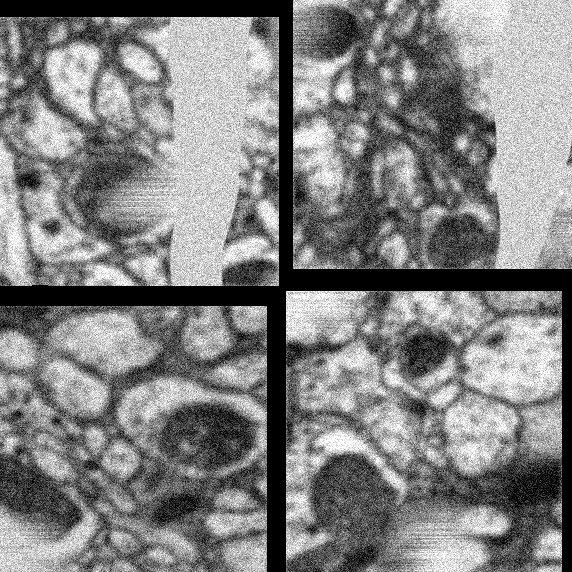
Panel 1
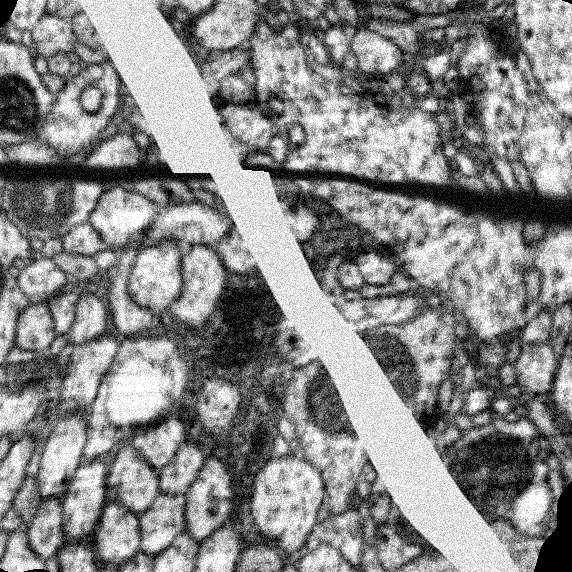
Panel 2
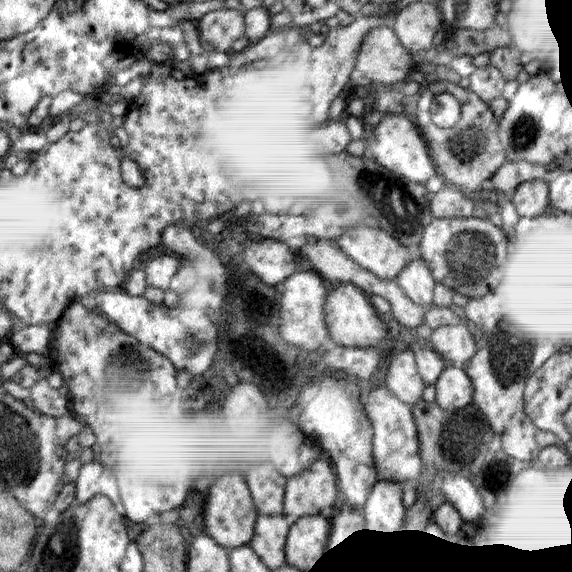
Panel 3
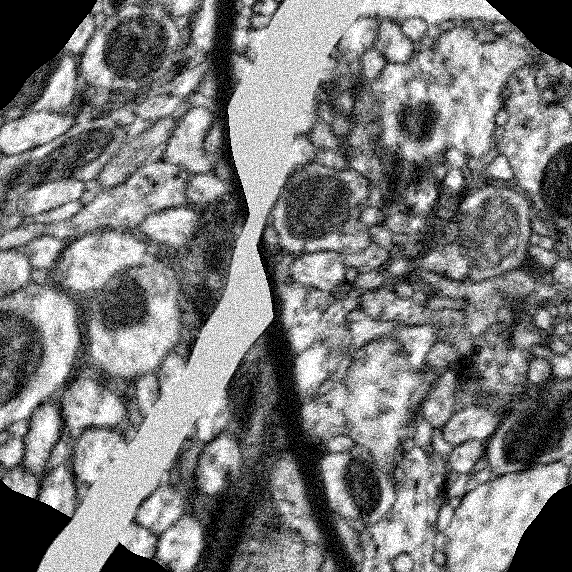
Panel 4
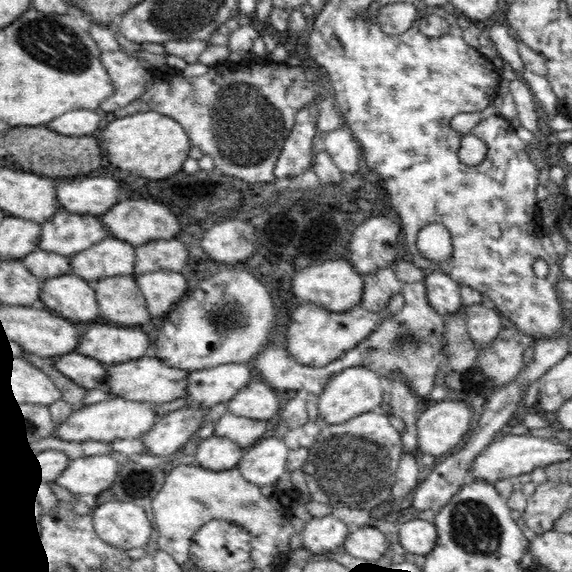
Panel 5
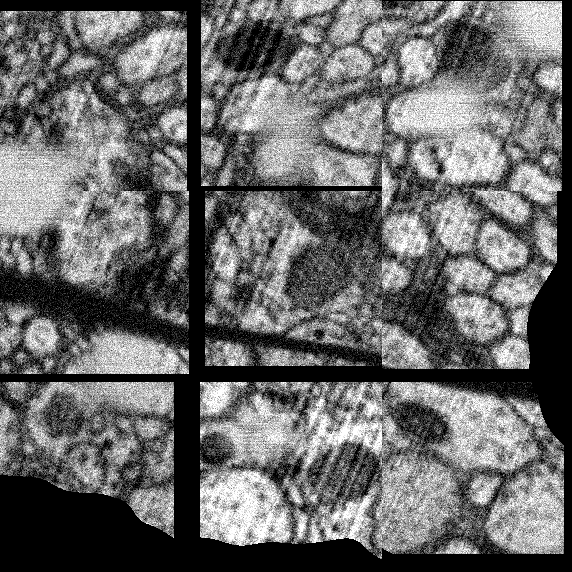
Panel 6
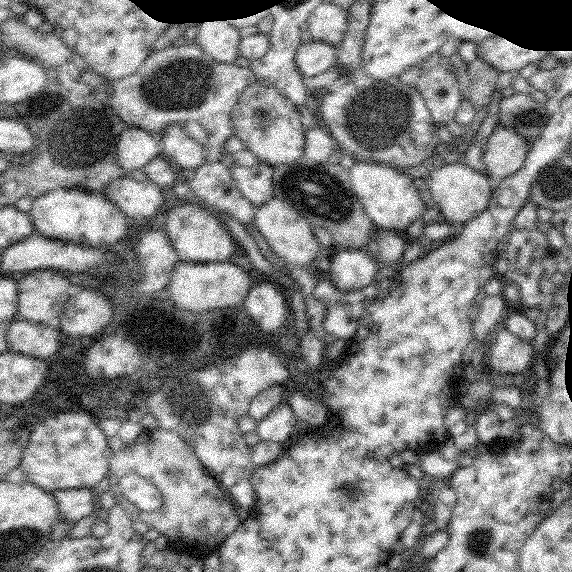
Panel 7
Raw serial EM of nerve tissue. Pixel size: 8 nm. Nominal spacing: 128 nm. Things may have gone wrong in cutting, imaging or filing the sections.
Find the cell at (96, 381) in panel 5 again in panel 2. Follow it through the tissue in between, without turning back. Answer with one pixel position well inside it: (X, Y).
(45, 535)

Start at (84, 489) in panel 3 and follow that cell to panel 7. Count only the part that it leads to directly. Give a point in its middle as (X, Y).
(74, 504)

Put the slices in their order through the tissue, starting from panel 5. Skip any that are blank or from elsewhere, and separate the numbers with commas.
5, 2, 3, 7, 6, 1, 4

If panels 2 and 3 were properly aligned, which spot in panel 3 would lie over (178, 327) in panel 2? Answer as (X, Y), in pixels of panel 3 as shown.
(304, 342)

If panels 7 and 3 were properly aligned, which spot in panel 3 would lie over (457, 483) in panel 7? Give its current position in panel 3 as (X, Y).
(101, 86)

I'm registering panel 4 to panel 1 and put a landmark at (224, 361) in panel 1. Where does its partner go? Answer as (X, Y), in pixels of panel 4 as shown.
(66, 409)

